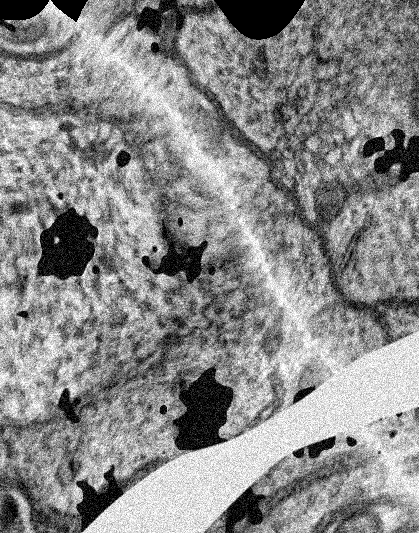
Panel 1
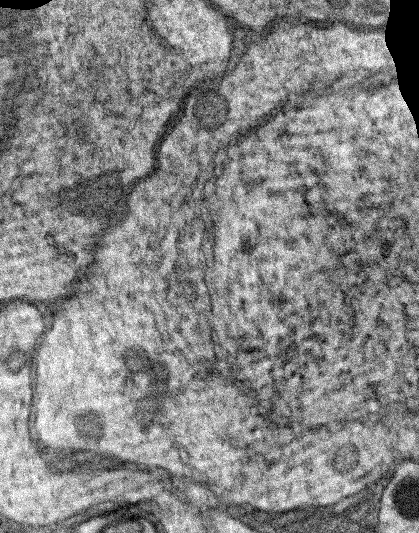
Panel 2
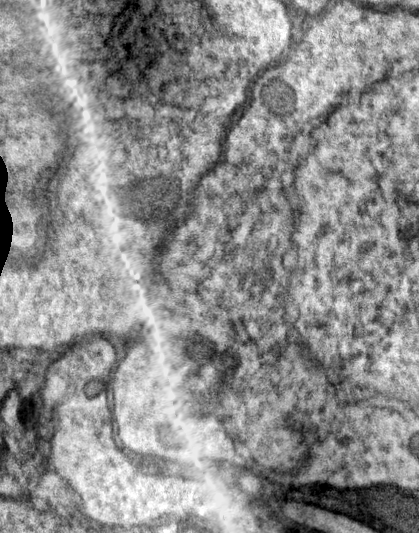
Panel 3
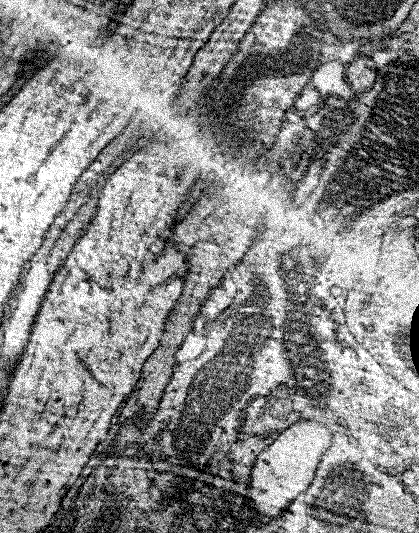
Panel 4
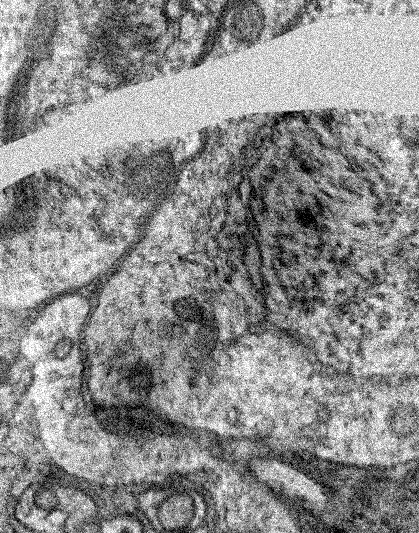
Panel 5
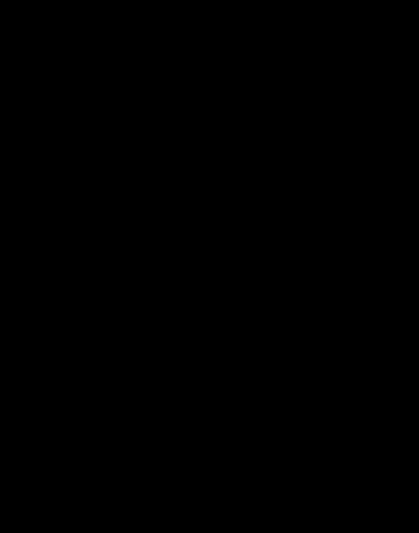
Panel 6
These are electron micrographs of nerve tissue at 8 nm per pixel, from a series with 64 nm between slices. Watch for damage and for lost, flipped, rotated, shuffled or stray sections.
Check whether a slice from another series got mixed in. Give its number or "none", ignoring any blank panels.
4

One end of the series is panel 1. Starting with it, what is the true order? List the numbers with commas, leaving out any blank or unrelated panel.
1, 3, 2, 5

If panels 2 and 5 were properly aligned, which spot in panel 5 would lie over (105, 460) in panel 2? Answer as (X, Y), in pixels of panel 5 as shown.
(156, 419)

